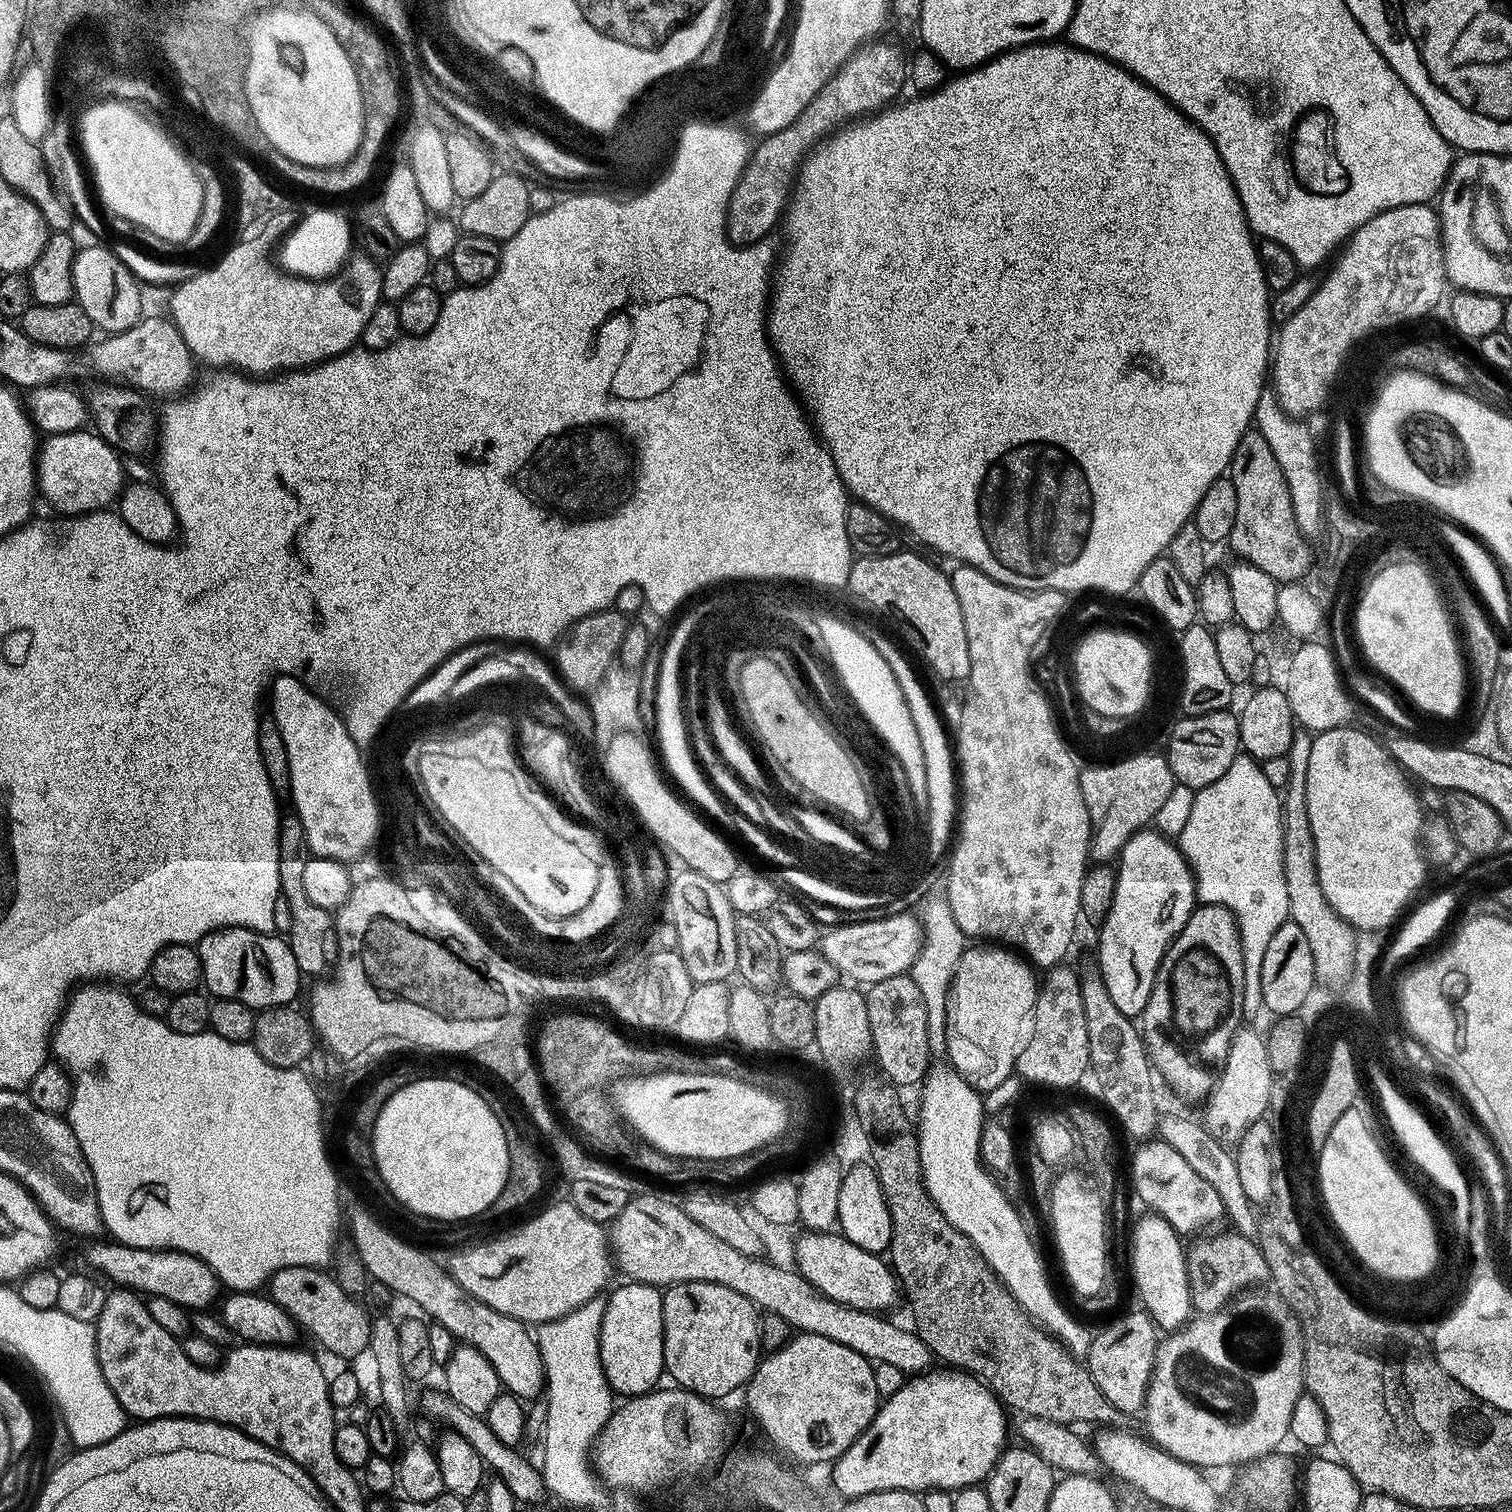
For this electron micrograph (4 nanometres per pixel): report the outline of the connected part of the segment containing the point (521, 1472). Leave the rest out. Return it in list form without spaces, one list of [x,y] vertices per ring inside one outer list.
[[[447,1391],[440,1392],[424,1392],[420,1396],[420,1412],[425,1417],[435,1420],[440,1426],[447,1426],[451,1431],[461,1435],[462,1438],[468,1440],[472,1444],[474,1450],[481,1455],[485,1465],[489,1469],[492,1468],[495,1475],[502,1482],[506,1482],[506,1486],[510,1486],[510,1494],[514,1494],[514,1498],[518,1502],[524,1500],[528,1504],[532,1504],[535,1500],[540,1500],[546,1496],[544,1486],[544,1478],[539,1467],[536,1468],[523,1456],[519,1451],[519,1447],[502,1442],[502,1438],[498,1438],[498,1434],[494,1434],[494,1430],[490,1430],[487,1419],[483,1415],[472,1415],[466,1409],[458,1404],[448,1395]]]

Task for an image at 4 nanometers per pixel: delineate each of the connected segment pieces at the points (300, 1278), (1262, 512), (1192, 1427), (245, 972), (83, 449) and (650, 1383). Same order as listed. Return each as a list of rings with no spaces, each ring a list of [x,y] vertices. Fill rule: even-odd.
[[[310,1266],[283,1268],[272,1275],[271,1280],[266,1285],[266,1292],[274,1302],[278,1302],[282,1306],[282,1310],[286,1310],[286,1314],[290,1314],[294,1318],[294,1322],[307,1335],[309,1332],[322,1347],[329,1348],[334,1355],[356,1356],[359,1352],[364,1354],[369,1351],[373,1317],[360,1305],[361,1301],[357,1297],[346,1294],[346,1290],[342,1290],[342,1286],[331,1271],[324,1268],[311,1268]]]
[[[1249,430],[1242,434],[1232,455],[1230,479],[1236,490],[1238,506],[1229,546],[1239,559],[1260,568],[1277,583],[1299,581],[1308,566],[1307,541],[1294,518],[1286,474],[1282,474],[1274,450],[1270,450],[1260,432]]]
[[[1245,1290],[1220,1311],[1197,1315],[1188,1320],[1183,1328],[1165,1335],[1159,1341],[1156,1364],[1150,1373],[1148,1394],[1144,1397],[1142,1413],[1144,1412],[1144,1424],[1148,1427],[1147,1435],[1151,1441],[1174,1458],[1180,1459],[1184,1463],[1193,1464],[1201,1470],[1228,1468],[1231,1464],[1247,1466],[1263,1460],[1264,1457],[1271,1457],[1277,1451],[1275,1448],[1283,1442],[1284,1436],[1286,1440],[1289,1435],[1290,1414],[1294,1414],[1294,1402],[1298,1402],[1298,1398],[1304,1391],[1304,1334],[1299,1317],[1280,1295],[1263,1296],[1260,1290]]]
[[[217,928],[216,931],[208,932],[201,938],[198,951],[204,971],[202,984],[213,997],[237,1000],[247,1008],[263,1010],[291,1005],[300,992],[302,973],[291,952],[289,941],[283,935],[280,937],[280,934],[255,932],[252,928]]]
[[[79,430],[70,433],[58,433],[49,435],[39,445],[36,454],[36,482],[38,492],[44,496],[60,512],[65,512],[65,517],[79,518],[85,514],[95,514],[107,509],[107,504],[115,505],[126,483],[124,468],[120,465],[121,453],[117,452],[107,442],[92,430]]]
[[[624,1282],[607,1297],[604,1322],[601,1326],[600,1359],[604,1362],[604,1373],[613,1393],[631,1398],[651,1392],[661,1383],[664,1371],[664,1298],[659,1287],[637,1282]]]

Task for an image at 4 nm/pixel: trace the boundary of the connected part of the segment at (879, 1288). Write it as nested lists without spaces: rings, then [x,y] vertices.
[[[805,1231],[795,1241],[795,1265],[798,1271],[818,1291],[824,1292],[834,1302],[858,1311],[883,1313],[883,1308],[891,1309],[898,1294],[898,1279],[895,1271],[887,1263],[884,1264],[874,1252],[863,1252],[854,1242],[850,1242],[835,1231]]]

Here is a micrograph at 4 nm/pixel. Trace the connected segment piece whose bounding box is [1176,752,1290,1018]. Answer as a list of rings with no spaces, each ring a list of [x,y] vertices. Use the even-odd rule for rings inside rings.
[[[1240,752],[1235,758],[1232,766],[1228,768],[1222,777],[1218,778],[1216,782],[1204,787],[1196,792],[1194,807],[1190,810],[1189,821],[1186,822],[1185,829],[1182,834],[1176,837],[1177,847],[1184,857],[1187,858],[1188,864],[1192,868],[1192,874],[1196,879],[1196,898],[1200,904],[1222,905],[1223,908],[1230,909],[1232,915],[1236,919],[1236,927],[1239,930],[1239,940],[1242,946],[1243,954],[1243,1002],[1244,1002],[1244,1016],[1250,1016],[1261,1011],[1263,1000],[1261,988],[1261,972],[1262,959],[1266,954],[1266,949],[1270,946],[1270,941],[1274,938],[1275,931],[1279,926],[1289,921],[1289,906],[1290,898],[1287,897],[1287,881],[1285,872],[1285,842],[1284,842],[1284,817],[1283,817],[1283,799],[1279,789],[1271,786],[1267,781],[1263,767],[1247,753]]]

